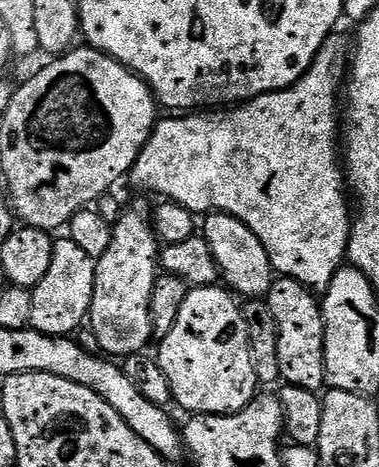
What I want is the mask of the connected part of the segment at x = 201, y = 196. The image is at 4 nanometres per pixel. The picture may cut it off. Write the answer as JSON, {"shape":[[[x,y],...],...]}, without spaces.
{"shape":[[[341,32],[331,34],[330,39],[320,48],[318,55],[314,57],[314,63],[310,71],[287,90],[277,90],[271,94],[261,94],[259,98],[251,98],[250,101],[235,105],[233,108],[223,109],[221,112],[190,112],[185,116],[166,116],[157,123],[150,138],[144,144],[140,156],[134,161],[128,175],[131,182],[138,190],[151,190],[159,194],[159,199],[175,202],[184,208],[188,208],[195,216],[206,216],[211,212],[228,214],[236,220],[243,222],[267,250],[273,269],[281,277],[294,278],[300,284],[304,284],[313,290],[315,295],[325,294],[328,284],[332,284],[332,276],[343,265],[348,254],[350,244],[350,228],[352,225],[352,202],[348,197],[348,178],[344,173],[343,163],[340,161],[340,102],[338,106],[338,89],[343,86],[348,78],[348,59],[352,54],[352,46],[346,43],[346,38]]]}

